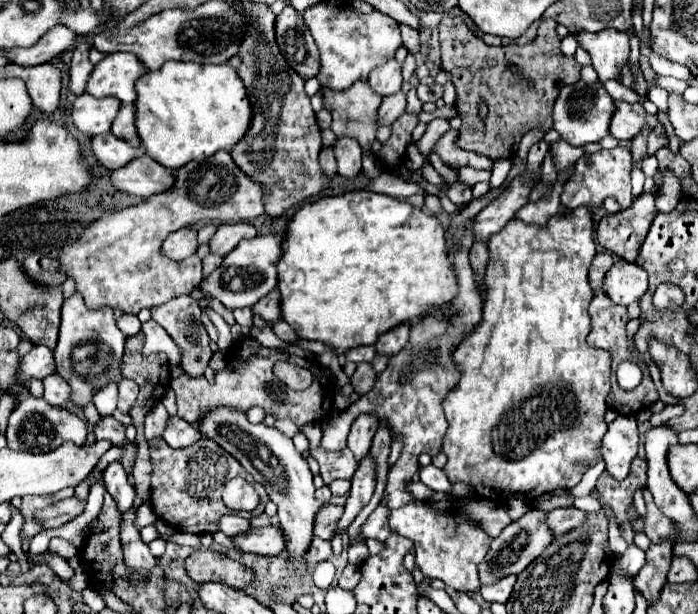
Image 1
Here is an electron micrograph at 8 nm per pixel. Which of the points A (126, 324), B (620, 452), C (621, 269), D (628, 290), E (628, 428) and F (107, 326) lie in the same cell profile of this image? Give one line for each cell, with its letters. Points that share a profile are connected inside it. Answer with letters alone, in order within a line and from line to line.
A
B E
C D
F

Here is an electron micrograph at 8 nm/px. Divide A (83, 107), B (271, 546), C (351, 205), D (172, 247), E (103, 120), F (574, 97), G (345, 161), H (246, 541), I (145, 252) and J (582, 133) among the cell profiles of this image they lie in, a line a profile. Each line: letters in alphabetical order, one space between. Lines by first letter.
A E
B H
C
D
F J
G
I

